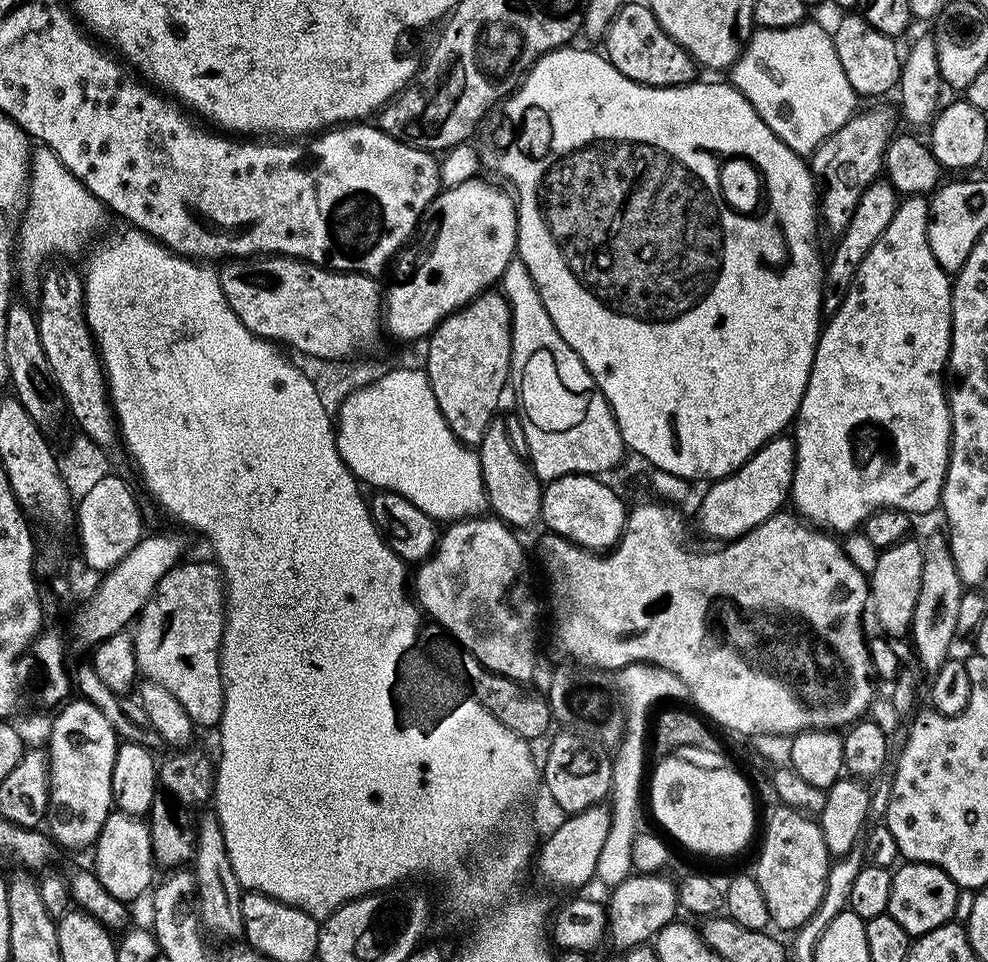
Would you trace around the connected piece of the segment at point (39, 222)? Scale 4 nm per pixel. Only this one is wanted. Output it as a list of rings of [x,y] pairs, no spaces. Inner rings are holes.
[[[43,146],[37,147],[37,149],[37,152],[35,149],[30,156],[26,207],[22,212],[22,220],[24,216],[24,237],[21,240],[19,237],[18,240],[18,268],[19,271],[21,268],[24,272],[37,271],[36,273],[39,273],[45,261],[52,258],[47,258],[47,256],[52,256],[55,252],[60,255],[57,257],[72,258],[68,256],[74,255],[103,226],[106,209],[98,198],[94,198],[94,194],[90,194],[90,190],[86,190],[86,186],[81,180],[74,178],[74,174],[70,174],[70,170],[66,170],[66,166],[62,166],[62,162],[58,158],[58,154],[54,154],[54,150]]]

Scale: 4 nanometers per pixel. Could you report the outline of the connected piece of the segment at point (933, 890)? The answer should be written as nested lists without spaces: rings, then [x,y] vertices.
[[[904,862],[892,874],[887,915],[892,916],[894,922],[902,926],[902,930],[915,938],[949,923],[956,916],[956,903],[960,894],[961,889],[957,888],[950,874],[938,866]]]

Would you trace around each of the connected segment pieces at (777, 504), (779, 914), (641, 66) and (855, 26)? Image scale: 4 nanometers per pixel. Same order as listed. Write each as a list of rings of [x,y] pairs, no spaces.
[[[784,434],[773,436],[737,472],[707,485],[708,493],[700,500],[700,528],[706,535],[713,536],[719,542],[736,541],[785,507],[792,491],[792,471],[796,468],[796,445],[786,437]]]
[[[787,806],[777,807],[777,812],[768,820],[768,829],[764,832],[764,841],[760,844],[760,857],[756,860],[754,875],[758,887],[762,890],[762,898],[766,900],[769,921],[777,924],[787,934],[795,933],[818,910],[828,885],[830,857],[822,842],[822,830],[819,823],[811,815]]]
[[[626,2],[620,7],[602,37],[603,44],[606,59],[623,76],[636,80],[639,84],[650,84],[654,88],[674,88],[689,83],[695,77],[692,75],[698,71],[698,65],[691,54],[677,40],[664,33],[644,2]]]
[[[844,14],[832,32],[834,50],[838,54],[838,62],[842,62],[842,74],[846,74],[846,82],[856,91],[857,97],[880,96],[897,87],[900,82],[901,49],[896,49],[897,41],[886,34],[878,34],[866,18],[859,14]]]

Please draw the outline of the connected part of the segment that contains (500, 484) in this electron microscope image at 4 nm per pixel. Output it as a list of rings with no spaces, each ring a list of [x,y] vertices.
[[[493,419],[478,446],[478,455],[489,509],[513,530],[528,528],[532,523],[537,523],[542,506],[542,481],[532,471],[529,461],[514,451],[503,419]]]

